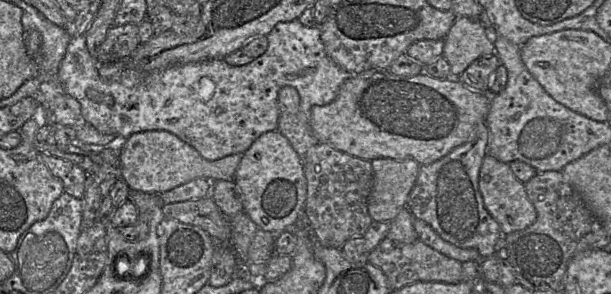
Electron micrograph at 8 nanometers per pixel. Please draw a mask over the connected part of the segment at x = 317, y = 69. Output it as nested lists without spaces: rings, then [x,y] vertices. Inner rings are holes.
[[[298,19],[279,22],[266,37],[268,48],[265,53],[246,65],[231,66],[223,58],[216,58],[176,64],[147,74],[136,67],[127,66],[118,81],[106,82],[100,76],[100,64],[89,52],[86,36],[82,34],[70,39],[57,77],[65,94],[76,98],[80,103],[83,121],[100,133],[115,135],[121,141],[135,133],[164,130],[192,146],[203,158],[216,161],[229,155],[243,154],[259,136],[278,130],[303,159],[308,149],[318,144],[310,123],[312,108],[331,103],[352,74],[328,57],[321,41],[319,25],[306,27]],[[284,86],[295,88],[300,96],[300,107],[296,114],[280,113],[278,92]]]

